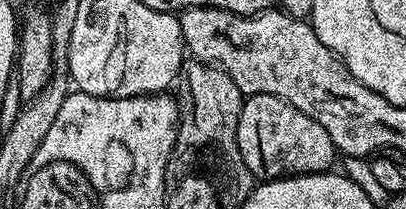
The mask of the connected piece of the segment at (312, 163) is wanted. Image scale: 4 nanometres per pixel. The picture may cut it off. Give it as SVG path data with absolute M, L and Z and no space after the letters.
M271 94L244 97L239 114L237 141L239 154L243 154L243 162L247 162L247 170L261 182L327 172L334 167L335 149L331 134L327 134L327 130L323 130L315 118L307 118L303 110L295 110L291 102Z

